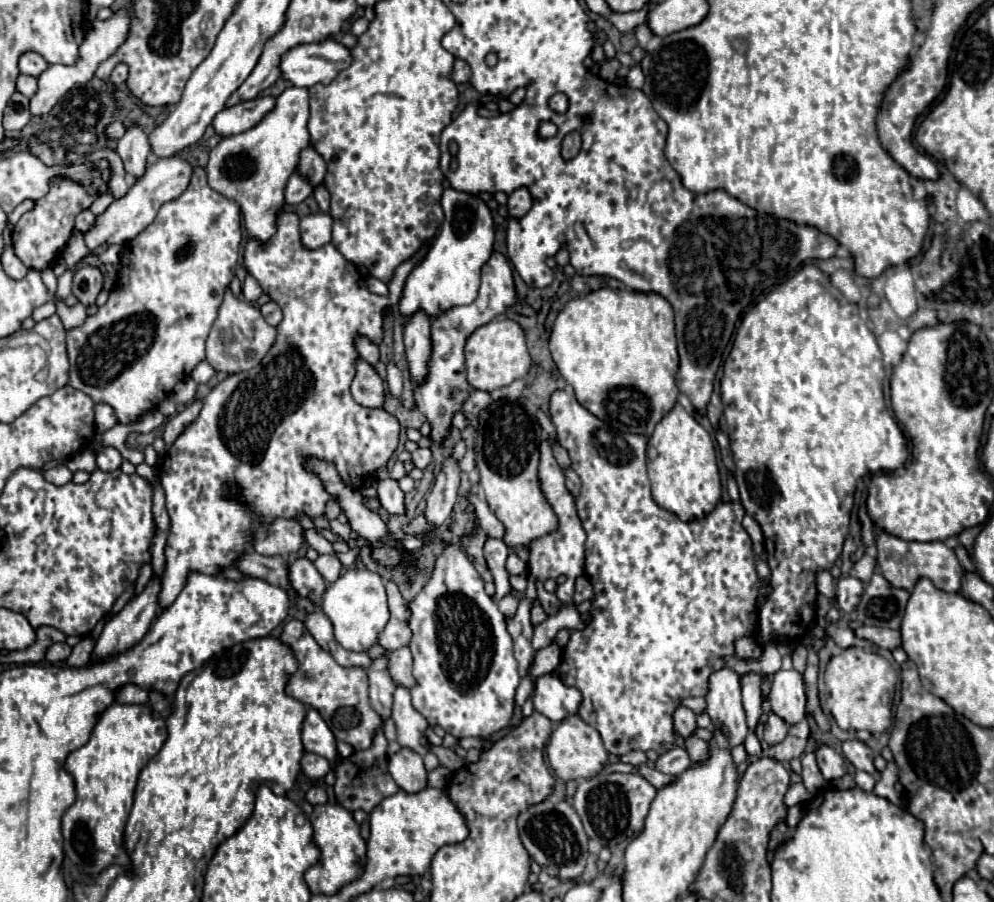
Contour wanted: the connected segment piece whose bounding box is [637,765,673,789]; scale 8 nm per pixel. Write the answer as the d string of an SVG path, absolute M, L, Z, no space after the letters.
M637 765L637 773L641 775L641 777L645 777L653 787L657 787L657 789L661 789L663 785L667 785L669 781L673 781L673 777L669 777L669 775L663 775L661 771L657 771L657 769L653 769L653 767L647 767L647 765Z

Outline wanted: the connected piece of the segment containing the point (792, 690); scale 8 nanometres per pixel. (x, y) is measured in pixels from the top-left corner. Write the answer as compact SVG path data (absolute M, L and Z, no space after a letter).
M777 671L771 683L771 709L787 725L805 719L805 687L799 671Z

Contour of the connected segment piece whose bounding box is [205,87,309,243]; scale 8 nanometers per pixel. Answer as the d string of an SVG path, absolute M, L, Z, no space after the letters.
M289 87L277 97L275 109L247 133L225 137L211 149L207 183L217 193L237 201L245 217L247 235L259 243L269 243L275 235L277 217L283 211L283 189L295 171L299 153L309 147L309 95L307 89Z

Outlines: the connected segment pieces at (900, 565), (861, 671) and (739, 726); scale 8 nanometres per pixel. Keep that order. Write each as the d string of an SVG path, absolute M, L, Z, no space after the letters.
M879 533L877 537L877 565L883 573L883 577L893 585L893 587L901 587L907 591L913 591L917 579L927 577L933 581L935 587L939 587L941 591L951 591L957 593L961 589L961 577L963 577L963 569L955 557L955 551L949 549L945 543L941 541L931 541L931 543L919 543L919 541L903 541L891 533Z
M849 647L837 657L831 657L825 683L829 687L827 709L841 729L867 729L871 733L883 733L891 727L891 705L895 695L897 673L891 663L879 653L867 653L861 647Z
M729 667L713 671L709 677L709 691L705 701L713 725L725 729L729 743L743 743L747 735L747 721L741 701L741 677Z

